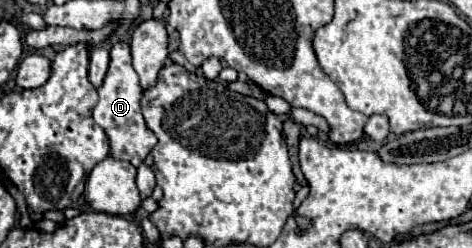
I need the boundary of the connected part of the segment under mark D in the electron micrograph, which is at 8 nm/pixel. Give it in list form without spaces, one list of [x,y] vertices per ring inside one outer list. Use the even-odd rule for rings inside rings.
[[[117,43],[111,47],[111,63],[103,79],[103,85],[99,87],[99,103],[93,109],[93,119],[99,127],[103,127],[103,131],[109,137],[111,155],[117,159],[125,159],[135,167],[139,167],[145,161],[145,157],[157,143],[155,133],[145,125],[141,115],[141,85],[131,65],[129,45],[125,43]]]

